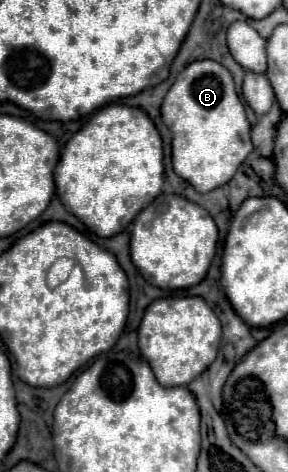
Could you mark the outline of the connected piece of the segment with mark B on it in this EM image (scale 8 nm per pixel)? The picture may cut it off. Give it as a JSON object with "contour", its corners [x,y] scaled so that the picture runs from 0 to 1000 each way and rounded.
{"contour":[[[740,125],[670,129],[615,159],[608,176],[587,184],[587,193],[559,218],[559,252],[601,282],[594,341],[601,341],[608,367],[622,375],[635,375],[642,383],[656,383],[691,409],[719,409],[719,405],[740,405],[740,400],[781,392],[878,316],[872,265],[858,256],[851,227],[816,193],[809,163],[802,163],[795,146],[781,146],[767,133],[753,133]]]}

